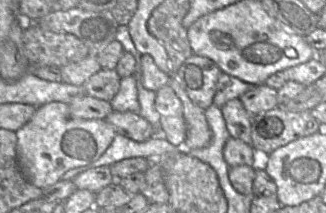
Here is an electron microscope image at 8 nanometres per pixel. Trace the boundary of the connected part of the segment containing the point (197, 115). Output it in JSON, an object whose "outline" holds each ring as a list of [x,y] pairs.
{"outline":[[[173,78],[168,83],[176,96],[180,99],[183,107],[183,116],[187,127],[187,137],[184,142],[185,148],[204,148],[212,140],[212,132],[205,117],[205,111],[194,105],[182,87]]]}

